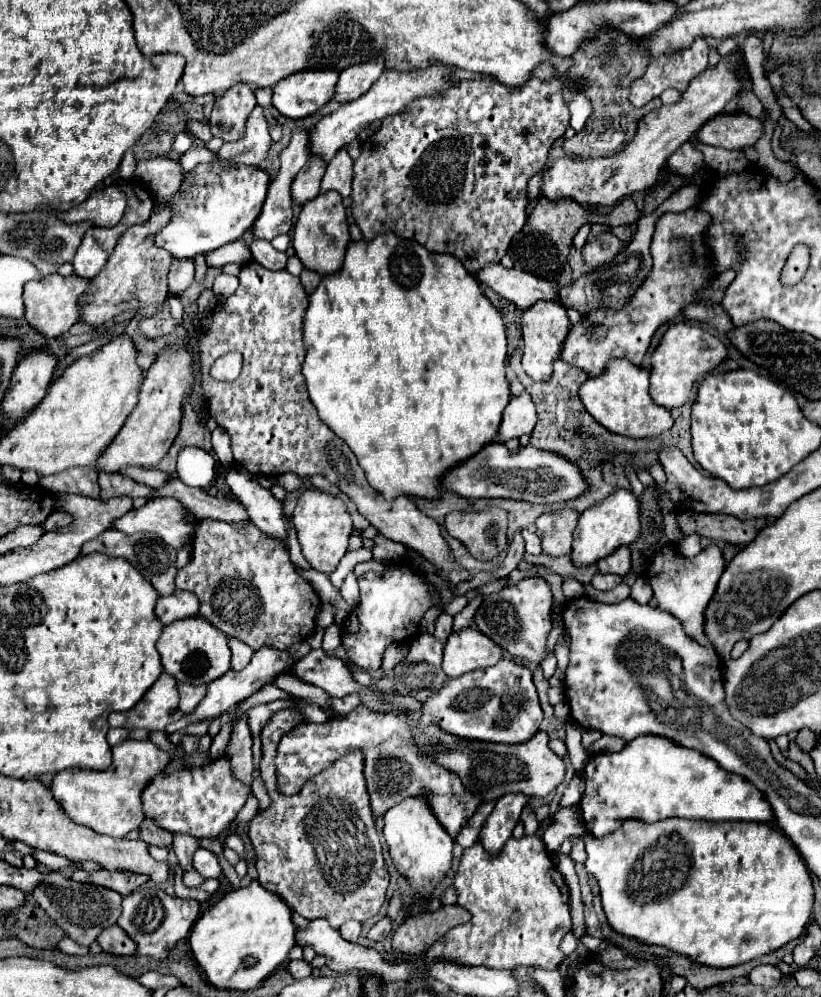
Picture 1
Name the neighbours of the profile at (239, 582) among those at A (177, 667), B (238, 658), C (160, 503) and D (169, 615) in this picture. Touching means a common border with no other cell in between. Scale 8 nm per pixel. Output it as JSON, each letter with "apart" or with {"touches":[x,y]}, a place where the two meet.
{"A":{"touches":[213,625]},"B":{"touches":[243,642]},"C":{"touches":[194,533]},"D":{"touches":[193,594]}}

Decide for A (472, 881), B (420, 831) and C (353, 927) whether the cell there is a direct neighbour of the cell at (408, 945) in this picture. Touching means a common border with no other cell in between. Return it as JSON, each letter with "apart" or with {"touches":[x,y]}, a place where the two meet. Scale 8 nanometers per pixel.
{"A":{"touches":[452,926]},"B":{"touches":[418,913]},"C":"apart"}

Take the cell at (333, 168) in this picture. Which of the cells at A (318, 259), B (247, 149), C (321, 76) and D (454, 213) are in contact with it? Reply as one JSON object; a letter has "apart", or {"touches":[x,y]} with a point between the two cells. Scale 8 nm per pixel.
{"A":{"touches":[333,190]},"B":"apart","C":"apart","D":{"touches":[352,178]}}

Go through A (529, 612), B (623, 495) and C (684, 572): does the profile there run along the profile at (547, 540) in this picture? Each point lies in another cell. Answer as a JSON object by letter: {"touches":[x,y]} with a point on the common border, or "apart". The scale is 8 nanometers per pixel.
{"A":"apart","B":{"touches":[573,533]},"C":"apart"}

